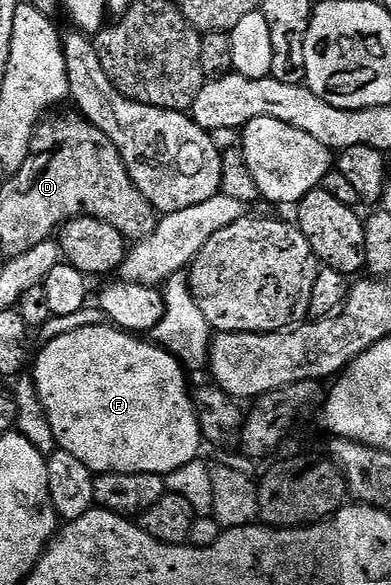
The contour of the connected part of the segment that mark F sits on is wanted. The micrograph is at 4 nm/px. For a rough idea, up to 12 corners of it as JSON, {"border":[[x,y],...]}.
{"border":[[112,324],[36,351],[54,443],[166,476],[203,439],[185,367]]}

